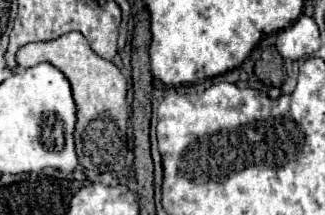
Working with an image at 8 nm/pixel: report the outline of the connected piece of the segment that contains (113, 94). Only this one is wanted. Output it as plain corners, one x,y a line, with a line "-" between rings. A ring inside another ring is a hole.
68,33
48,43
28,43
18,49
16,61
20,67
34,67
38,63
52,63
60,69
72,85
72,95
78,107
78,123
76,123
76,153
78,161
84,169
90,171
122,171
126,165
126,127
128,127
128,105
126,91
128,83
122,71
98,57
86,37
82,33

